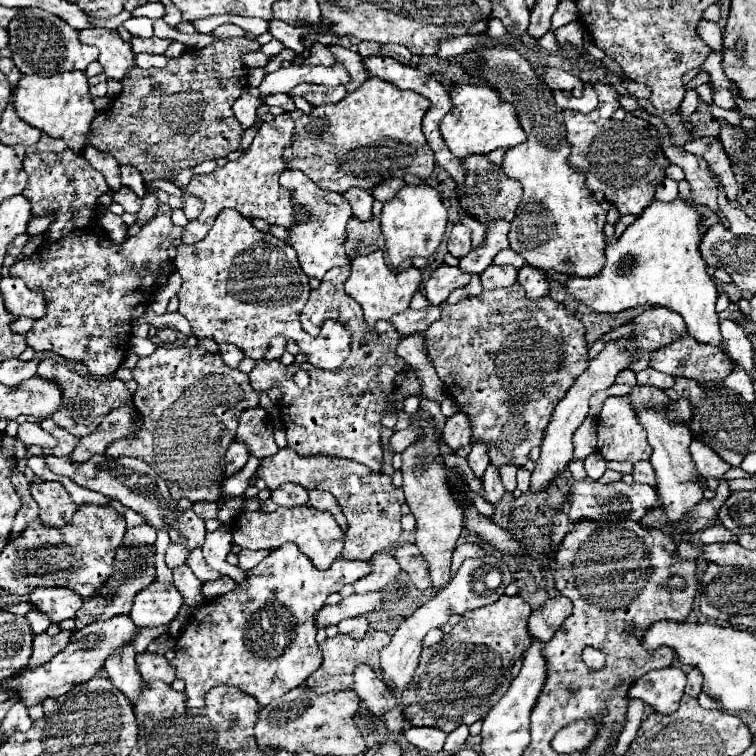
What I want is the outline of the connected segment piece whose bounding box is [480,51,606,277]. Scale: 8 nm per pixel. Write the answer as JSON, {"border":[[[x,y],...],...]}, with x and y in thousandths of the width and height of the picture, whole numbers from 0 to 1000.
{"border":[[[680,67],[680,97],[635,97],[651,118],[667,128],[667,134],[677,134],[688,149],[688,163],[698,179],[698,184],[667,205],[664,224],[672,229],[672,234],[685,237],[690,242],[690,266],[685,271],[683,287],[677,290],[677,303],[675,303],[675,327],[693,340],[693,345],[704,353],[720,356],[720,358],[735,358],[746,364],[759,364],[759,366],[788,366],[799,356],[802,340],[799,340],[799,295],[802,295],[802,279],[786,266],[783,255],[772,245],[772,231],[759,226],[751,218],[751,205],[754,205],[754,192],[749,189],[749,171],[746,171],[746,157],[743,149],[738,152],[738,139],[733,136],[730,118],[720,107],[714,107],[701,89],[701,83]]]}

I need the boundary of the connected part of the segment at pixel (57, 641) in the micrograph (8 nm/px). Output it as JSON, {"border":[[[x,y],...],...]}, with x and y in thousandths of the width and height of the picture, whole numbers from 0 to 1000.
{"border":[[[79,835],[79,837],[71,840],[71,843],[61,840],[61,837],[48,840],[48,843],[45,843],[45,851],[42,851],[42,866],[40,866],[40,874],[37,874],[37,880],[34,880],[32,885],[26,885],[26,890],[29,890],[29,888],[48,885],[48,882],[63,877],[77,861],[82,861],[82,858],[87,856],[93,840],[95,840],[93,835]]]}

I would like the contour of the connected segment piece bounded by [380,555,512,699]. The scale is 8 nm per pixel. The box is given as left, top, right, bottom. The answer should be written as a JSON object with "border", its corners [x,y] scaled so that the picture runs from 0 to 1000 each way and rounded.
{"border":[[[651,734],[616,739],[611,745],[611,750],[598,761],[590,779],[579,782],[577,790],[563,795],[540,819],[534,819],[529,824],[529,829],[521,835],[516,853],[503,861],[503,893],[505,893],[505,901],[511,903],[513,914],[519,917],[519,922],[529,925],[532,917],[542,909],[542,903],[548,898],[548,888],[556,874],[558,845],[569,832],[587,829],[593,824],[595,813],[614,813],[619,806],[632,806],[646,798],[653,798],[661,790],[661,782],[667,787],[667,779],[675,774],[675,769],[677,769],[675,753],[664,739],[651,737]]]}

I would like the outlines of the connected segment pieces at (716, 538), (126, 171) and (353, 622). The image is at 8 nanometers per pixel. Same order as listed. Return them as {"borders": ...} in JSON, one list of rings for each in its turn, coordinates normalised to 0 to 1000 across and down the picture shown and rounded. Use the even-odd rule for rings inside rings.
{"borders":[[[[942,694],[942,697],[934,697],[934,700],[926,702],[926,716],[931,721],[937,721],[937,718],[963,718],[963,716],[974,716],[974,713],[976,710],[955,694]]],[[[161,218],[161,221],[159,221],[159,231],[161,231],[161,245],[164,245],[164,247],[172,247],[183,261],[190,261],[190,258],[193,258],[193,245],[190,245],[188,231],[183,229],[180,221],[175,221],[175,218]]],[[[471,816],[471,819],[455,819],[447,824],[447,835],[466,843],[466,845],[479,845],[487,835],[487,821],[484,816]]]]}

